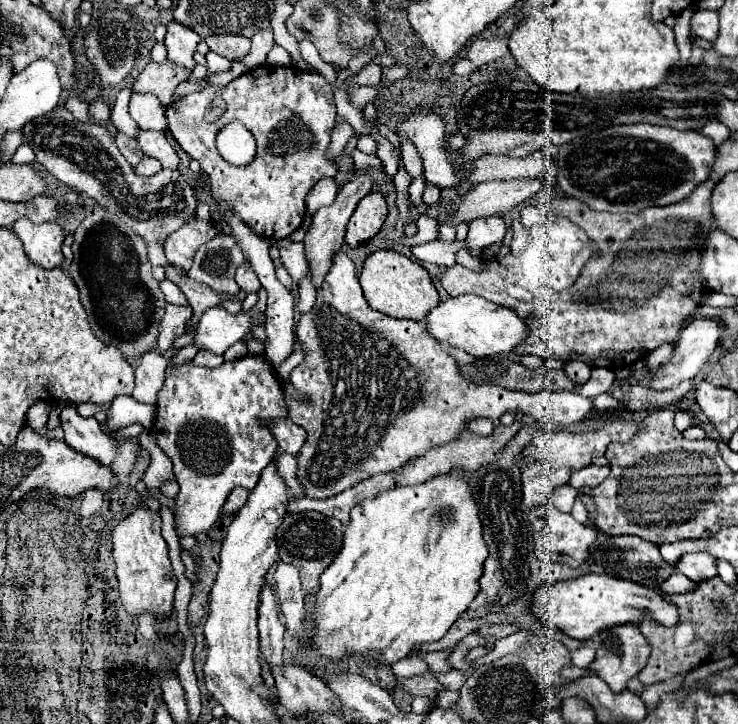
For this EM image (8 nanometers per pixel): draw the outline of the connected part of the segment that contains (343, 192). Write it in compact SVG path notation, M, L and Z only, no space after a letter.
M370 172L360 174L358 178L354 178L352 182L344 184L344 186L340 188L340 192L338 192L334 204L324 206L324 208L320 208L320 210L314 214L314 220L312 220L310 228L308 228L306 238L304 238L304 250L306 250L306 258L308 258L308 262L310 262L310 270L312 270L312 284L314 284L316 288L322 286L324 276L328 274L328 270L330 270L330 266L332 266L334 254L336 254L336 252L342 248L342 244L344 244L346 224L348 224L348 220L350 220L350 216L352 216L356 204L372 190L372 184L374 184L374 178L370 176Z

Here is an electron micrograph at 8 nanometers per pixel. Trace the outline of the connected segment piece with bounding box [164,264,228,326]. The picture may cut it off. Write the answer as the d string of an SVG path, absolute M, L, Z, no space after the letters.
M166 264L164 270L166 270L166 278L168 278L170 282L174 282L174 284L186 294L186 298L188 298L192 310L194 310L194 316L192 316L194 326L196 326L198 318L204 314L206 308L220 306L220 302L222 302L224 298L228 298L228 296L218 294L216 290L212 290L210 286L206 286L206 284L202 284L202 282L196 282L196 280L188 278L188 276L184 278L184 276L180 274L180 268L176 268L176 266L172 266L172 264Z

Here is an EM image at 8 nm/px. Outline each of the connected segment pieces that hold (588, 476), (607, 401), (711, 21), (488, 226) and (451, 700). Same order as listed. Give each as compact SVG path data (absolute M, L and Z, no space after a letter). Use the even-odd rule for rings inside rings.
M590 464L590 466L578 470L576 474L572 474L572 478L570 478L568 484L570 484L572 488L578 488L578 490L584 488L584 486L594 488L594 486L598 486L608 474L610 474L610 468L608 468L608 466L596 466L596 464Z
M603 393L593 397L592 402L594 409L599 411L614 409L619 405L619 401L614 399L609 393ZM595 402L597 402L597 404Z
M698 10L690 20L690 28L696 36L714 42L718 38L718 14L712 10Z
M488 216L470 222L466 242L470 248L488 248L490 244L502 242L504 236L506 236L504 220L500 216Z
M442 690L436 696L436 704L442 706L442 708L450 708L450 706L456 704L456 698L458 698L458 690Z

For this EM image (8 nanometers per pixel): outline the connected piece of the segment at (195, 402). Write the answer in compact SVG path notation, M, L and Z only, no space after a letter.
M244 356L244 358L238 358L238 360L232 360L232 362L224 362L222 366L218 368L202 368L202 366L196 366L194 362L184 362L180 368L172 368L172 362L168 364L166 368L166 376L164 376L164 386L160 388L158 392L158 402L156 402L156 418L154 418L154 426L150 428L150 436L154 438L154 442L162 448L162 452L172 460L174 464L174 474L176 474L176 480L180 484L180 494L176 498L176 530L178 530L178 536L184 536L184 534L202 534L206 532L208 528L212 528L212 524L218 520L220 516L220 510L228 498L228 494L236 488L236 486L242 486L242 488L248 488L252 490L260 478L260 472L268 466L268 462L274 458L274 454L278 452L278 442L274 438L274 434L268 430L268 424L276 418L288 418L288 406L284 402L284 392L282 392L282 384L276 376L276 372L272 370L272 364L262 356Z

